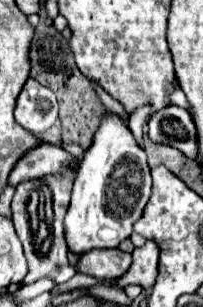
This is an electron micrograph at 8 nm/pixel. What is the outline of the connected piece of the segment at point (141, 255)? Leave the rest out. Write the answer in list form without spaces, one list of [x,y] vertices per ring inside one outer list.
[[[151,240],[145,246],[133,250],[131,268],[119,278],[119,286],[125,288],[127,284],[139,284],[149,290],[157,278],[157,262],[159,262],[159,248]]]

